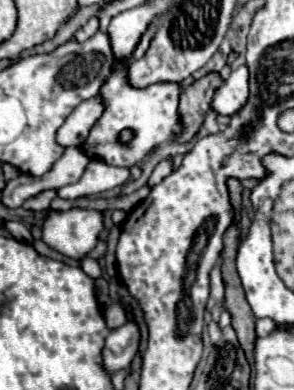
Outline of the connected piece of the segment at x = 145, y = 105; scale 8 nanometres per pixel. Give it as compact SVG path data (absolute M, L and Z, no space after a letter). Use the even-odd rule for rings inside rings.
M118 66L112 74L110 80L100 88L100 94L106 104L106 112L98 120L98 124L92 128L84 148L92 158L104 160L106 164L112 166L124 166L130 168L136 162L140 162L154 146L162 142L170 142L178 132L180 132L180 122L178 122L178 94L180 86L178 84L154 84L144 90L130 88L126 84L126 68ZM122 128L132 128L136 132L134 140L130 140L128 146L116 142L118 132Z

